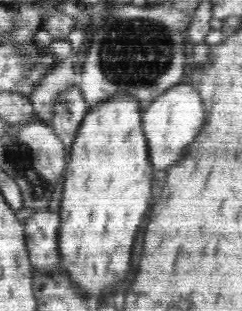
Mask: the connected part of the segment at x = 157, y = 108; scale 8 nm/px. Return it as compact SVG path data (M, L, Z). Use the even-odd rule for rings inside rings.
M180 83L156 97L142 114L142 130L147 141L153 170L166 170L184 158L190 144L199 136L206 122L206 110L196 89L190 83Z

